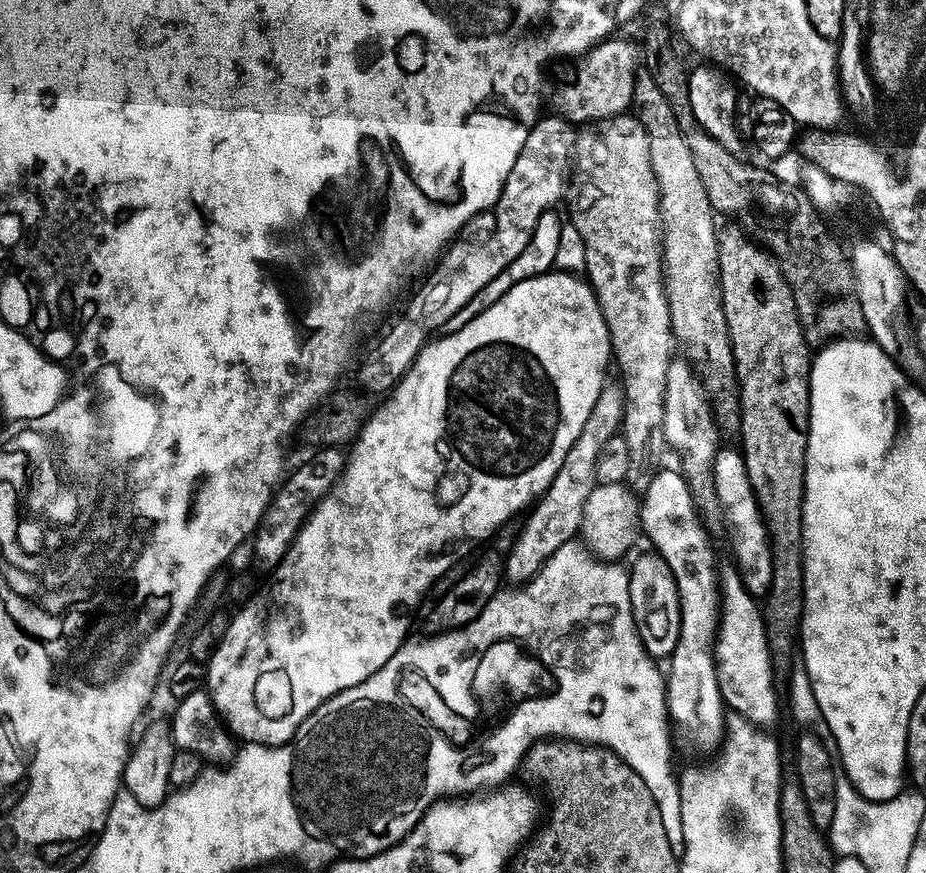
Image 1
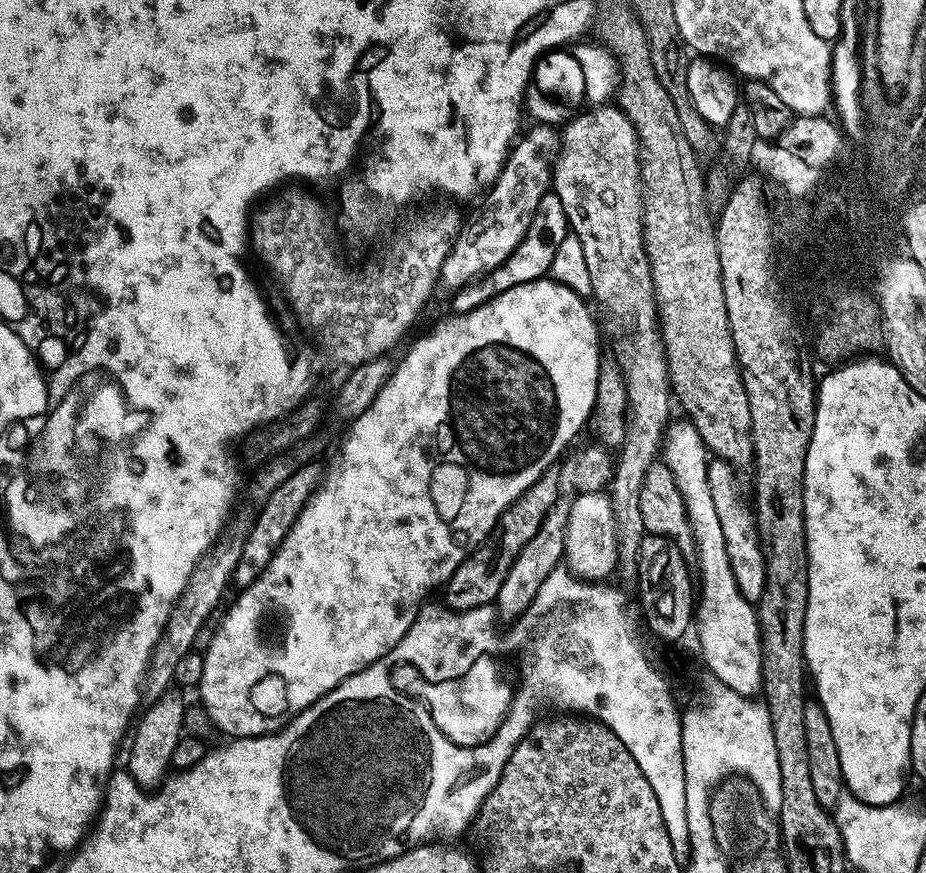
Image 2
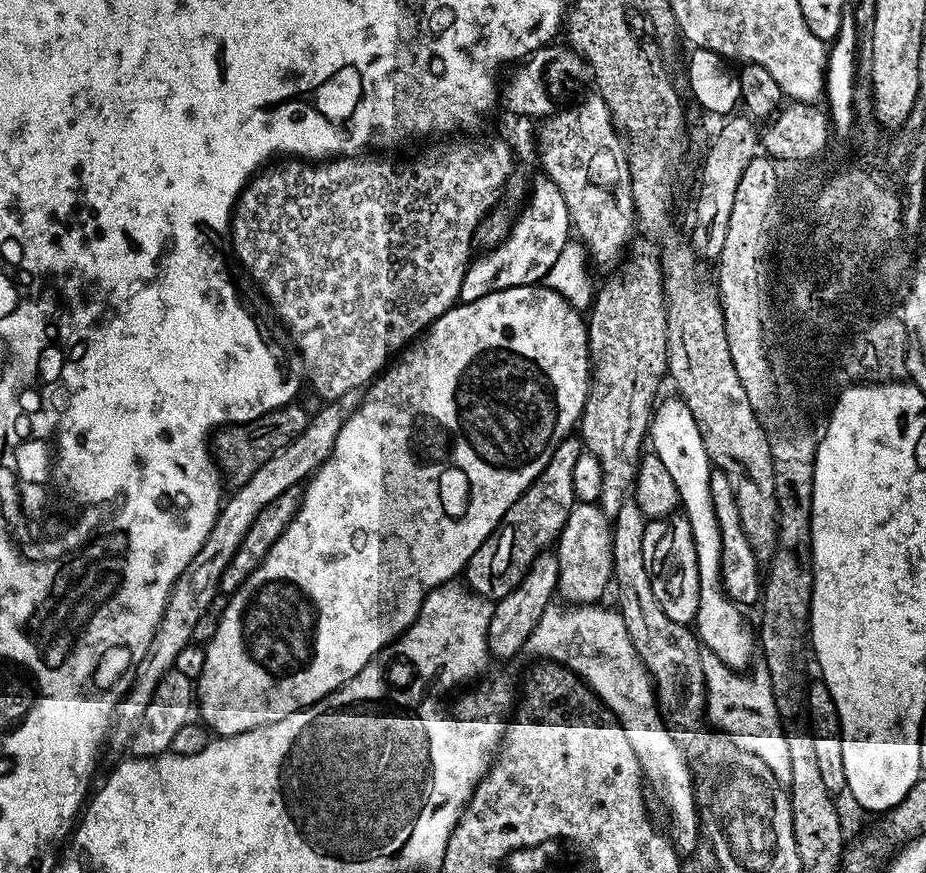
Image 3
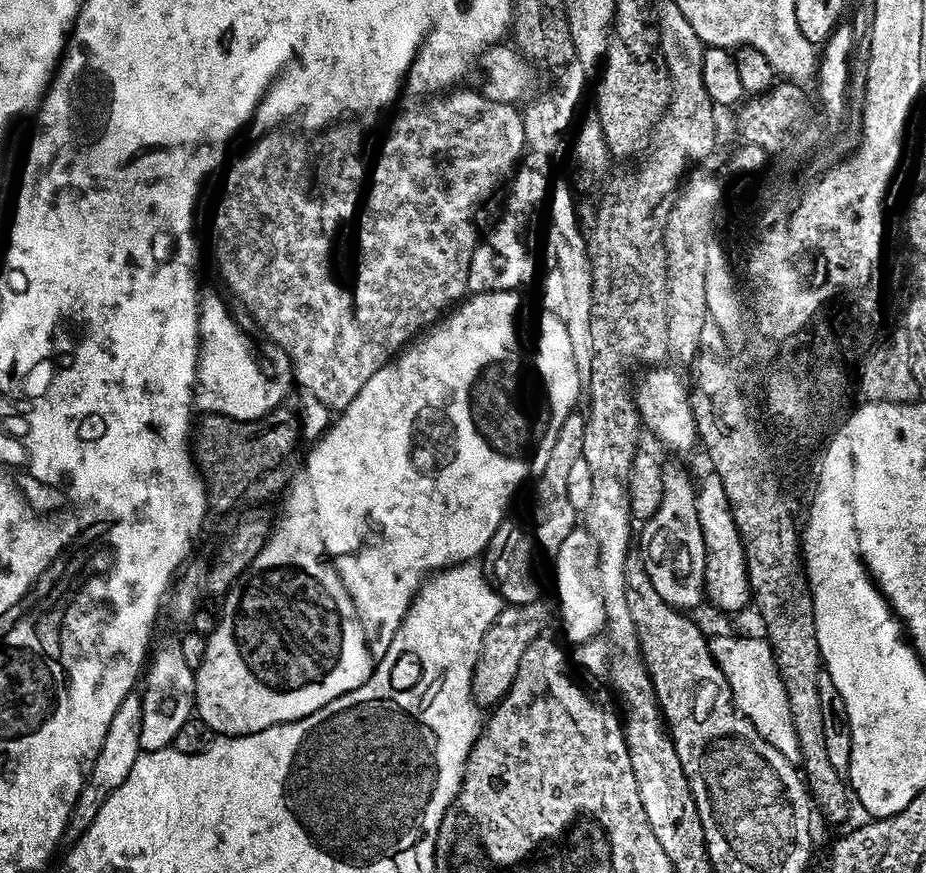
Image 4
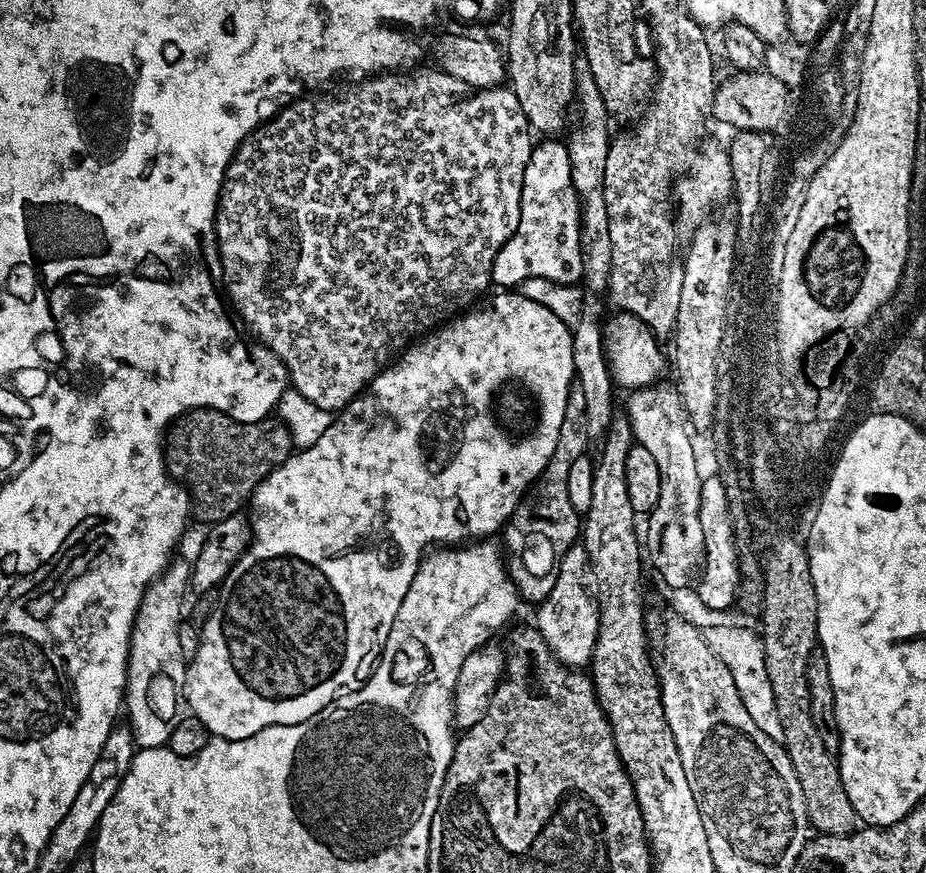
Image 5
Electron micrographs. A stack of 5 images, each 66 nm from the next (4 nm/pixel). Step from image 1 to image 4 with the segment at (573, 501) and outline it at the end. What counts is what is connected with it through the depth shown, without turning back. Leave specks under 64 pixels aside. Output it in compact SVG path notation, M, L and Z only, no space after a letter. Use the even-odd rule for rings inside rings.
M539 603L505 605L495 613L491 626L482 638L480 653L472 675L472 697L477 705L495 706L510 690L514 682L514 674L518 674L518 662L522 662L522 654L526 654L526 646L530 642L541 639L542 610Z

